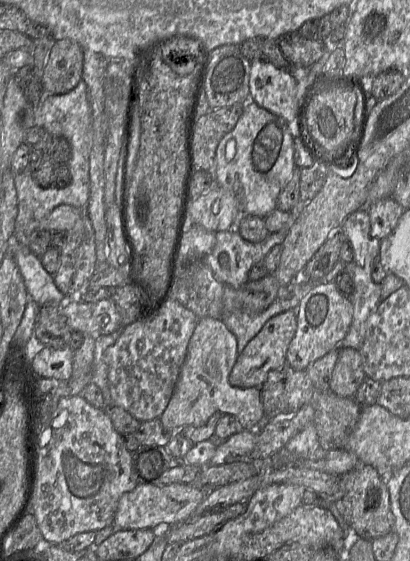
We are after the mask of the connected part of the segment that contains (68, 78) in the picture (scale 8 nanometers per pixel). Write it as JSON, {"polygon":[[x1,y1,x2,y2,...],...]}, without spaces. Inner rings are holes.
{"polygon":[[69,39,56,40,43,72,44,90,53,95,70,92,82,80,83,48]]}

